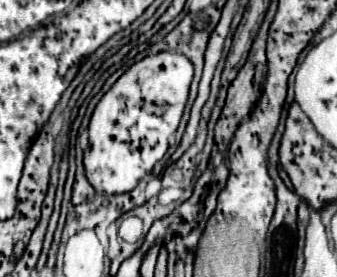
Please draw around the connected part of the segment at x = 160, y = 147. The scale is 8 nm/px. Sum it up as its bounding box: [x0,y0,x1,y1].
[84,52,194,192]

